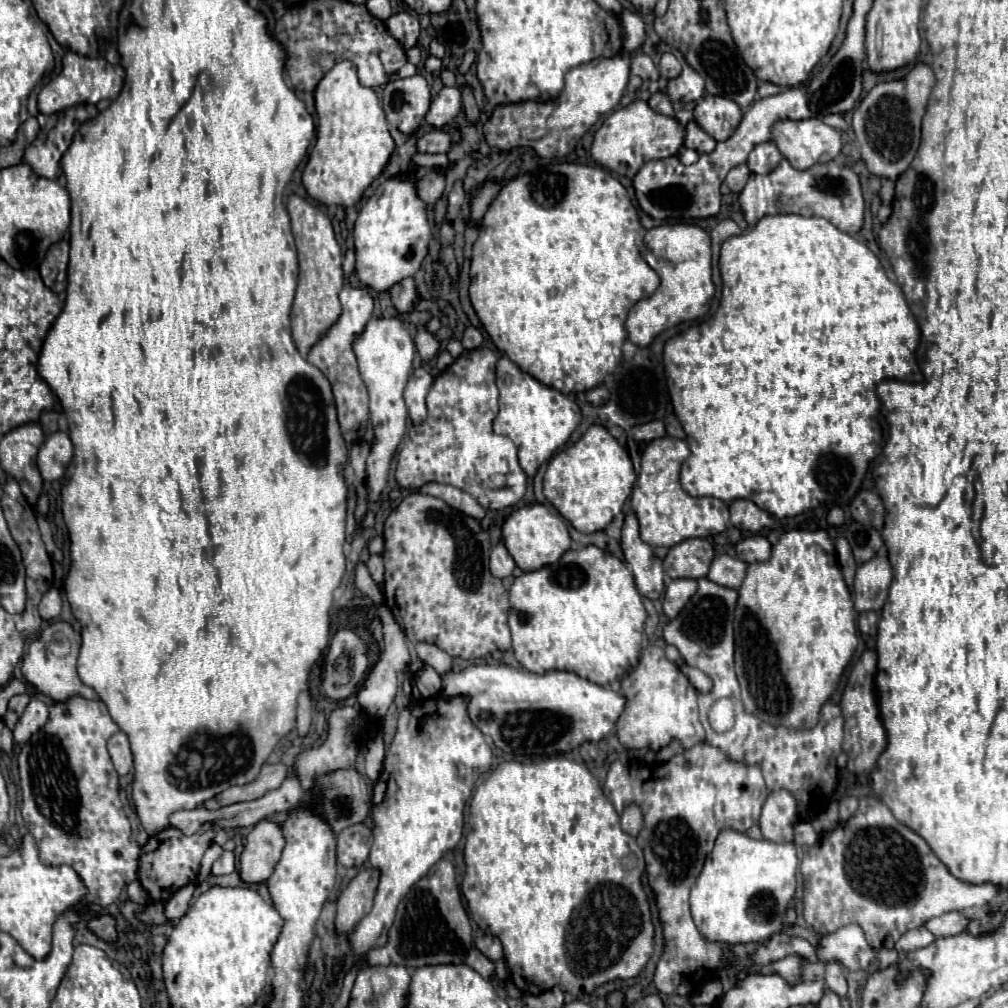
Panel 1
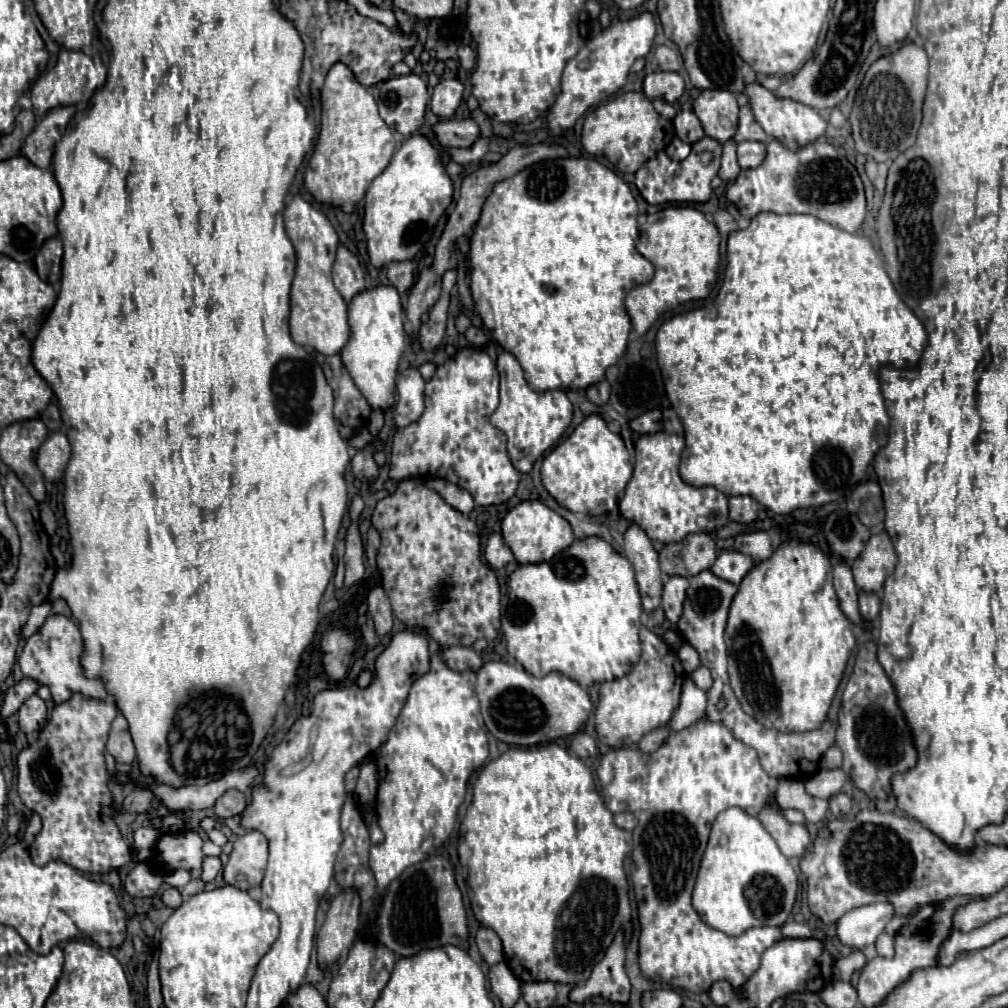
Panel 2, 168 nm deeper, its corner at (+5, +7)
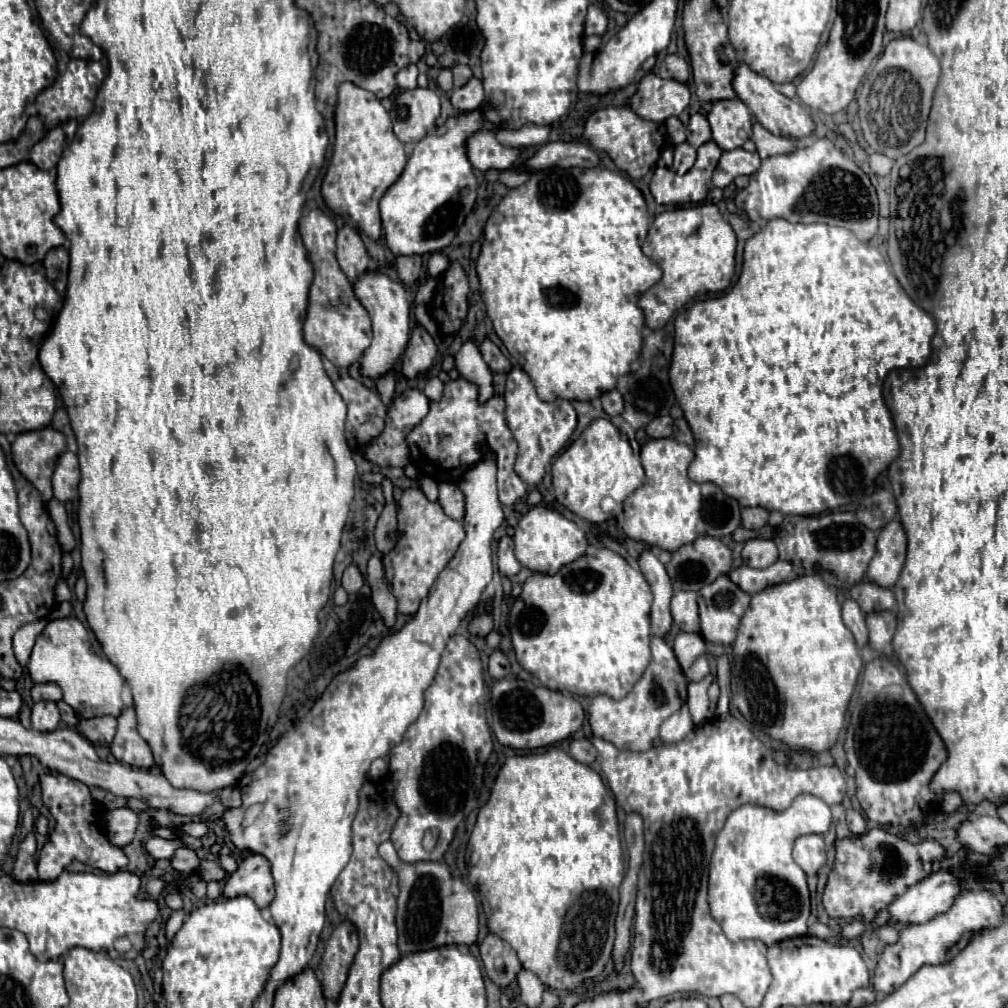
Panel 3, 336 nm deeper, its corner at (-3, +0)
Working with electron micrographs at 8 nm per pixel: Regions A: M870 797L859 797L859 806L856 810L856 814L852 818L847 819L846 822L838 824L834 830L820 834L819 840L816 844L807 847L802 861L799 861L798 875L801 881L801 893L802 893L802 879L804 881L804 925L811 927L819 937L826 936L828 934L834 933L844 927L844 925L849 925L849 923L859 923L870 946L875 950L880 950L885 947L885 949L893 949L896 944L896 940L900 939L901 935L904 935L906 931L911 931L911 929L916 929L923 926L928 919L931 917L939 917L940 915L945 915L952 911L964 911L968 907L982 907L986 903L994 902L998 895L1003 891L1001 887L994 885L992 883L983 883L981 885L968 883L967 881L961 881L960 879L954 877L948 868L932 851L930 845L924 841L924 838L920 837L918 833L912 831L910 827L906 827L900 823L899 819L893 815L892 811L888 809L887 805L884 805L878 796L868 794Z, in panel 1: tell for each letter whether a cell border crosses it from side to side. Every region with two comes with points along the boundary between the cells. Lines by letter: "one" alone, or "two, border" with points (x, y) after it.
A: one

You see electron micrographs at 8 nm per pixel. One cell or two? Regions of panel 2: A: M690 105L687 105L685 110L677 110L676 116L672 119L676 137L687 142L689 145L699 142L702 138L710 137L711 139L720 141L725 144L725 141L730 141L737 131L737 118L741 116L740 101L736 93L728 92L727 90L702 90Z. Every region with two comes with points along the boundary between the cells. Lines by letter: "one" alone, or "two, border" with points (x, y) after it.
A: two, border (690, 105), (698, 121), (706, 136)

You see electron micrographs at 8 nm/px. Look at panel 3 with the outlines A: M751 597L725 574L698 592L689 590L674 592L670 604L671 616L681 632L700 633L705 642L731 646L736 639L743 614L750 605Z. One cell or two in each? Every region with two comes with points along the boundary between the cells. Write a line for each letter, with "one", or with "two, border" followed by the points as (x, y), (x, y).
A: two, border (698, 592), (697, 612), (700, 632)

